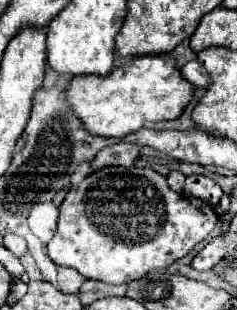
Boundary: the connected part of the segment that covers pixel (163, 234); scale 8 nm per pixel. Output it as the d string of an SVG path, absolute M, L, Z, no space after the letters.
M104 167L104 169L100 169L100 171L92 173L92 175L88 175L80 185L72 187L70 193L66 195L64 203L60 205L58 229L56 229L54 237L52 237L50 243L48 243L48 257L50 257L56 265L76 269L76 271L78 271L82 277L86 277L86 279L96 279L96 281L104 281L104 283L112 283L112 285L122 285L122 283L130 283L132 279L140 279L142 275L146 275L146 273L152 271L152 269L170 267L176 259L184 257L196 243L200 243L202 239L206 239L206 237L212 233L212 229L214 229L216 223L218 223L218 215L212 211L210 205L208 205L208 213L204 213L204 211L202 211L202 205L200 205L196 199L192 199L192 197L186 195L186 193L176 193L176 191L172 191L172 189L166 185L166 177L158 175L156 171L146 169L146 167L142 167L142 169L140 169L140 167L130 167L130 169L124 169L124 167Z

